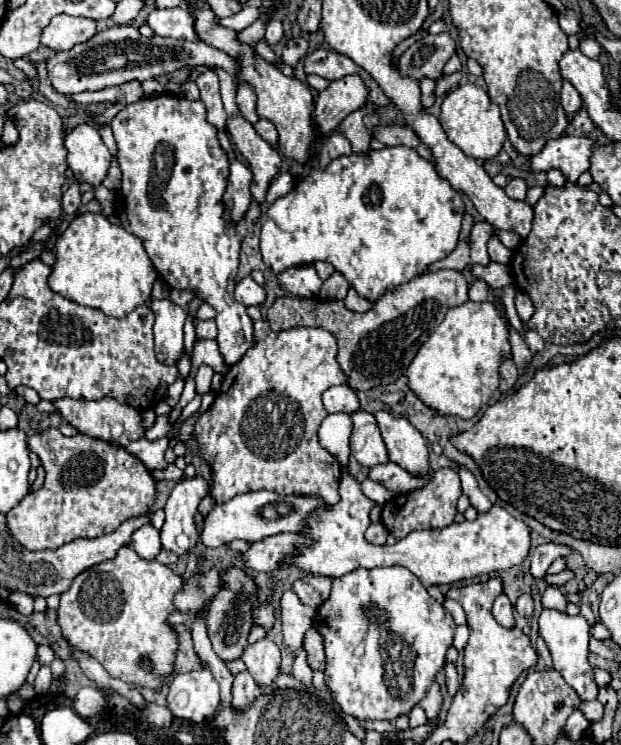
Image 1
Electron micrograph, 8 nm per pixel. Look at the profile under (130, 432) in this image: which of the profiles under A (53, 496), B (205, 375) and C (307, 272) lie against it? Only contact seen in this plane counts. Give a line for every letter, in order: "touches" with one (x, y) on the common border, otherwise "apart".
A: touches (102, 439)
B: apart
C: apart

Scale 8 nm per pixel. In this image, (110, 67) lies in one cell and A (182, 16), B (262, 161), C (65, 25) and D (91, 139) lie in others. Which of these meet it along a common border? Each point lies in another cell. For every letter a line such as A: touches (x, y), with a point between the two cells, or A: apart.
A: touches (176, 38)
B: touches (226, 71)
C: touches (77, 44)
D: apart

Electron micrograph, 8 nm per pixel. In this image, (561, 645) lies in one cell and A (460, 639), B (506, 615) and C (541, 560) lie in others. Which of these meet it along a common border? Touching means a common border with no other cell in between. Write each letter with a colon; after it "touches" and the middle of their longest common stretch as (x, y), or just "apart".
A: apart
B: apart
C: apart

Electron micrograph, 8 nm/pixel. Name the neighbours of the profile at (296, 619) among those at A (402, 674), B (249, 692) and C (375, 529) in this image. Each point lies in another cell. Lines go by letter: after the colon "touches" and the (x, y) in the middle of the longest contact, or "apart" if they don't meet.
A: touches (312, 617)
B: apart
C: apart

